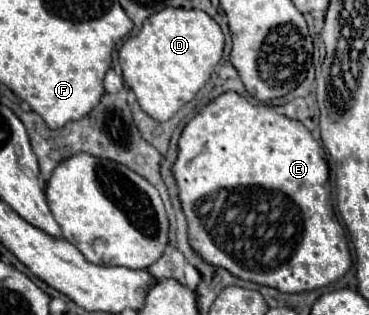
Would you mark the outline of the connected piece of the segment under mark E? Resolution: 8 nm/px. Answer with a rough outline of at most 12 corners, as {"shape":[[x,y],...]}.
{"shape":[[237,92],[187,122],[189,244],[281,292],[351,254],[325,152]]}

